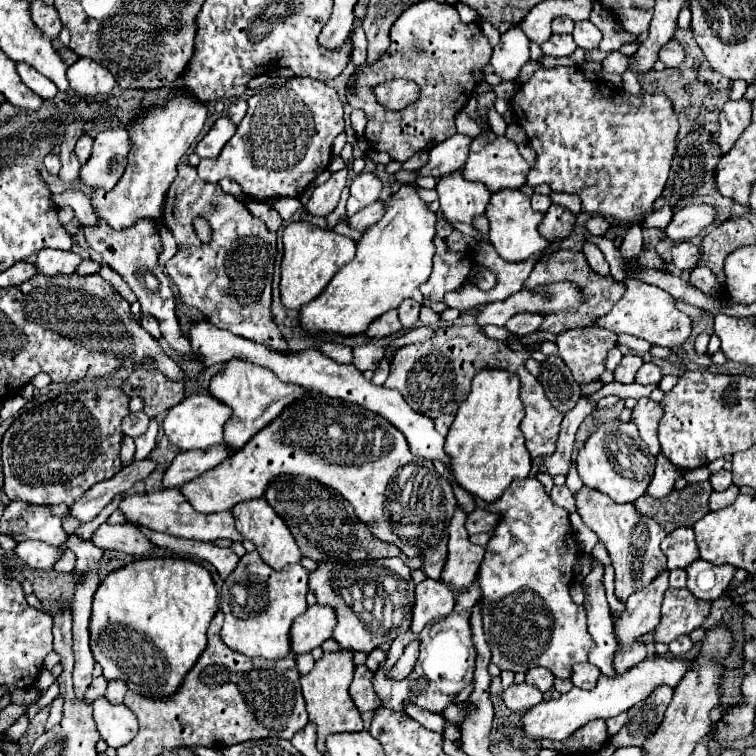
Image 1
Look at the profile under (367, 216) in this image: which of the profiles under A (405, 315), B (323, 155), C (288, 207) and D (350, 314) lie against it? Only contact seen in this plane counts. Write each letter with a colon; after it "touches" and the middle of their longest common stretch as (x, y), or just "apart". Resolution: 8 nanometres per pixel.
A: apart
B: apart
C: apart
D: touches (380, 218)

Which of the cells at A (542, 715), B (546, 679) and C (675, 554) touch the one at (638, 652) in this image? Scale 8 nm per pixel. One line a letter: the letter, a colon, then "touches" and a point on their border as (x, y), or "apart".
A: touches (631, 667)
B: apart
C: apart

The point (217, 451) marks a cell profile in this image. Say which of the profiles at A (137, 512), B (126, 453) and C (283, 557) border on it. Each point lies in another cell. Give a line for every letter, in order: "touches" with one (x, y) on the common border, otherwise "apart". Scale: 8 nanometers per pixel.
A: touches (171, 487)
B: apart
C: apart

